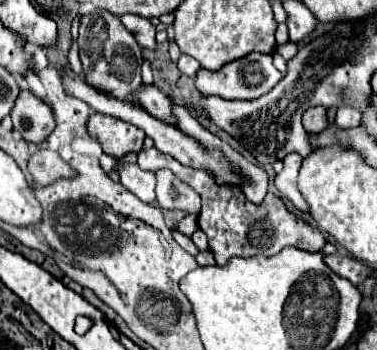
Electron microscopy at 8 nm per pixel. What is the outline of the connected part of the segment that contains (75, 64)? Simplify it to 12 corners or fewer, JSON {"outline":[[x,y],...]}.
{"outline":[[73,43],[68,53],[70,69],[80,77],[84,70],[79,58],[77,43]]}

